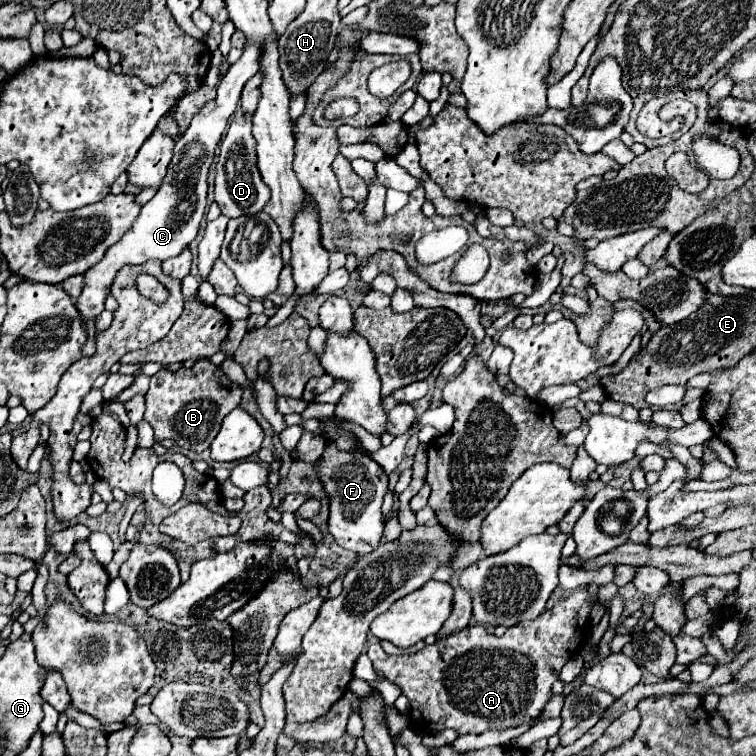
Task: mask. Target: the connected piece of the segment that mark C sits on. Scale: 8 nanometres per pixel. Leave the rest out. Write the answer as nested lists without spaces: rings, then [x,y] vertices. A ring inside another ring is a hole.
[[[256,45],[244,47],[244,55],[236,63],[232,63],[228,73],[220,79],[218,97],[214,101],[206,103],[194,115],[190,127],[176,141],[174,157],[168,165],[168,173],[166,173],[162,187],[142,207],[132,229],[106,251],[104,259],[96,267],[86,271],[84,291],[76,299],[76,307],[82,313],[84,321],[90,317],[98,317],[102,313],[106,293],[112,285],[116,271],[122,265],[126,265],[126,263],[140,265],[140,263],[146,263],[148,259],[164,261],[164,259],[176,257],[184,247],[188,247],[192,243],[192,239],[198,233],[204,209],[206,209],[206,191],[208,191],[206,179],[208,179],[208,167],[212,165],[212,159],[214,159],[214,149],[220,143],[220,139],[228,127],[228,119],[240,101],[240,91],[242,91],[244,83],[252,75],[258,73],[258,63],[260,63],[260,47],[256,47]]]

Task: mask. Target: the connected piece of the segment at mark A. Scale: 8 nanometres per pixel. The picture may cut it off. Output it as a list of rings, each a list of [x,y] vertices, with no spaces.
[[[574,591],[572,595],[568,595],[566,599],[558,601],[552,609],[544,611],[544,615],[540,619],[536,619],[534,623],[520,623],[512,629],[508,629],[502,637],[494,637],[490,633],[486,633],[484,627],[474,627],[474,629],[464,629],[456,635],[450,635],[448,639],[444,639],[444,647],[442,647],[442,653],[440,653],[440,643],[434,643],[434,645],[426,645],[422,651],[416,651],[412,655],[388,655],[384,653],[382,645],[380,643],[374,643],[368,647],[368,657],[372,659],[372,665],[376,671],[380,671],[386,679],[390,679],[394,685],[398,685],[402,689],[402,695],[406,695],[410,699],[410,719],[412,719],[412,725],[420,731],[442,731],[442,729],[456,729],[460,735],[466,735],[466,733],[484,733],[484,731],[502,731],[502,729],[508,729],[508,727],[518,727],[522,723],[528,723],[530,719],[538,717],[544,709],[544,705],[550,701],[552,697],[552,683],[558,679],[560,675],[560,669],[564,667],[564,663],[572,657],[572,653],[576,653],[580,647],[582,647],[582,639],[586,641],[588,635],[590,635],[590,619],[588,619],[588,613],[590,613],[590,595],[588,591]]]

